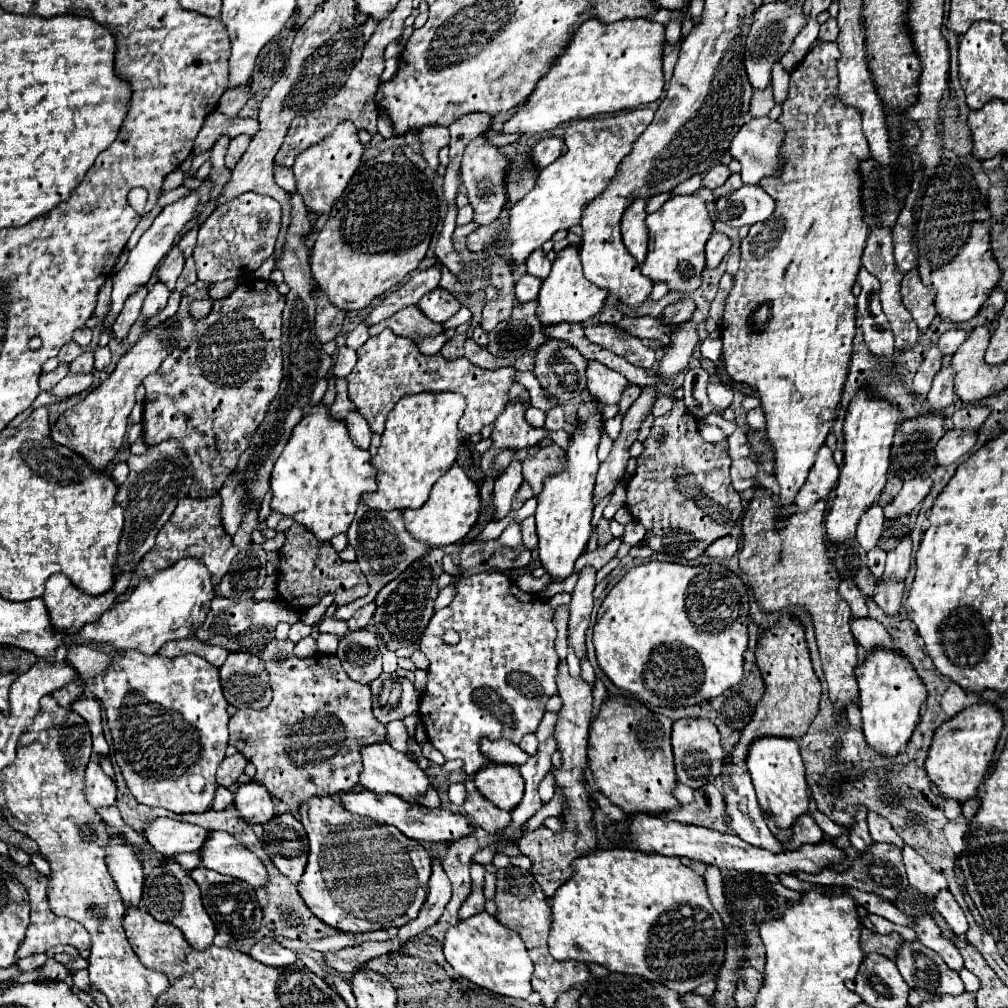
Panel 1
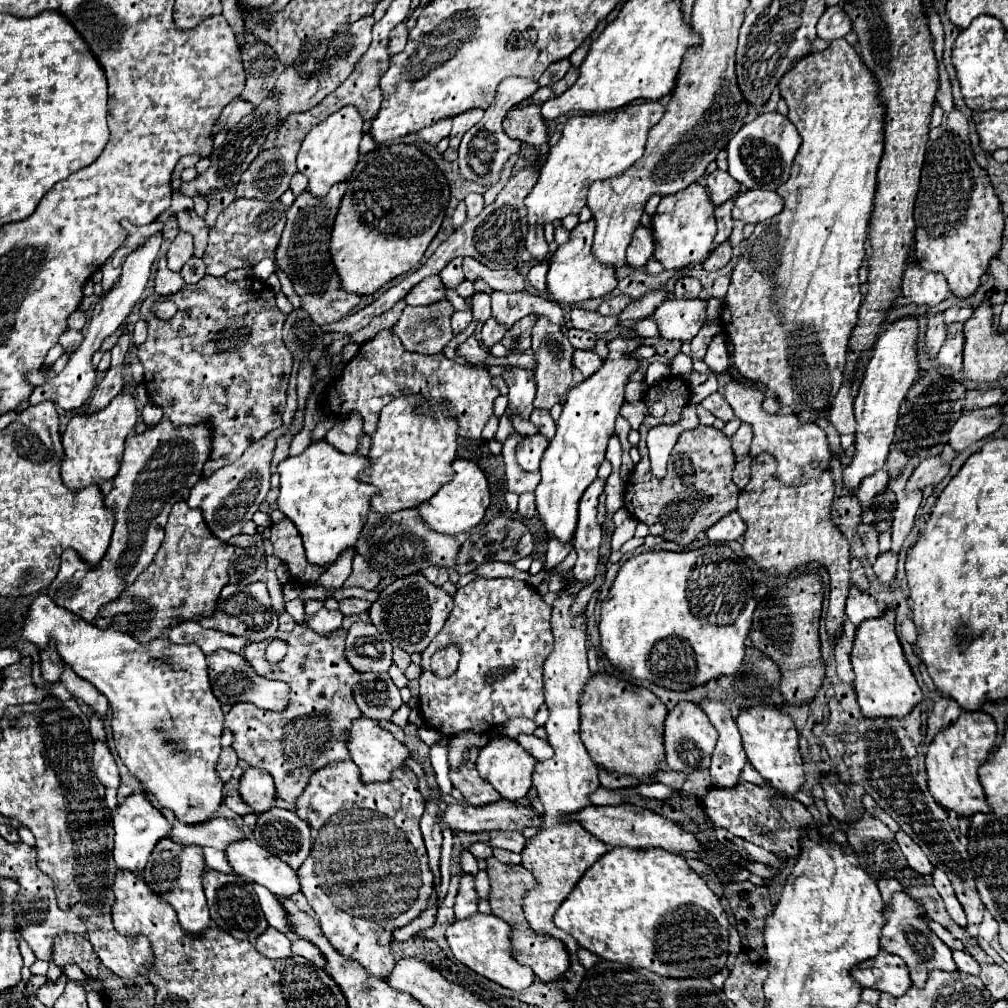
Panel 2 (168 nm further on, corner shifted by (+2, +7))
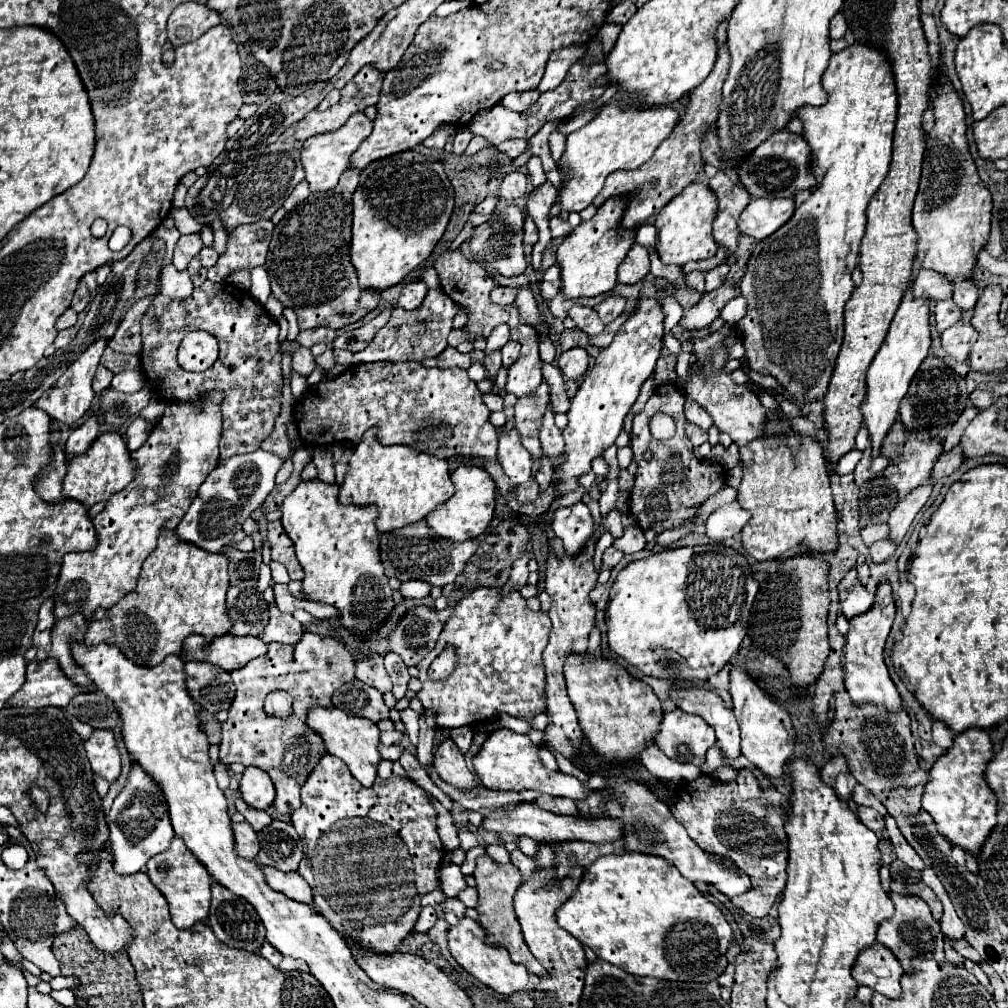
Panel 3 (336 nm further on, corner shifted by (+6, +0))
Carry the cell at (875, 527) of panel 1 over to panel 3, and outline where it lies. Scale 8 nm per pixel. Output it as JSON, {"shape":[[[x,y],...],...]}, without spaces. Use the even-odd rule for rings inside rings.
{"shape":[[[865,449],[863,451],[863,459],[855,467],[855,483],[857,483],[857,487],[861,487],[867,481],[871,481],[873,477],[881,475],[887,465],[889,465],[889,461],[883,455],[879,455],[877,459],[873,459],[873,457],[869,457],[869,451]]]}

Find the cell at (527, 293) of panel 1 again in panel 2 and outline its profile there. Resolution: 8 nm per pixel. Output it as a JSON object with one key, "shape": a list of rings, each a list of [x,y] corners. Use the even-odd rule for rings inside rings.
{"shape":[[[543,260],[543,262],[539,262],[537,266],[533,266],[533,268],[529,270],[529,274],[527,274],[527,282],[529,282],[539,294],[545,292],[545,276],[547,276],[547,270],[549,270],[549,262]]]}

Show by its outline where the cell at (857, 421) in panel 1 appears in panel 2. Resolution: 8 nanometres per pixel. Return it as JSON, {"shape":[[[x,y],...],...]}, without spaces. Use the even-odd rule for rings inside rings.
{"shape":[[[905,316],[905,318],[889,324],[887,330],[881,332],[881,336],[873,348],[871,360],[867,364],[865,376],[859,386],[859,394],[853,404],[855,406],[855,420],[857,420],[855,454],[853,454],[851,464],[843,472],[843,480],[849,490],[855,490],[865,476],[877,472],[887,462],[887,454],[891,450],[895,428],[897,428],[895,424],[899,418],[901,402],[919,374],[917,334],[919,334],[917,318]]]}

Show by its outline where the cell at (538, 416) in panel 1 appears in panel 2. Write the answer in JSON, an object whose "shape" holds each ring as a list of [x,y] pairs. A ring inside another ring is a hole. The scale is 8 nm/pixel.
{"shape":[[[533,410],[529,420],[537,426],[539,434],[543,434],[547,440],[551,440],[555,436],[555,422],[547,410]]]}

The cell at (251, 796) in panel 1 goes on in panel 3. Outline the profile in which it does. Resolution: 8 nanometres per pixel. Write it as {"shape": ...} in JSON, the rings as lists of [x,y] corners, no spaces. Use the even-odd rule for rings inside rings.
{"shape":[[[247,767],[239,785],[241,785],[239,787],[241,797],[249,807],[261,811],[267,811],[271,807],[275,799],[275,787],[265,771],[257,767]]]}

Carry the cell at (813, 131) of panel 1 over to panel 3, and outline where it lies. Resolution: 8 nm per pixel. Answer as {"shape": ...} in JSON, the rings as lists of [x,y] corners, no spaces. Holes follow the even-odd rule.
{"shape":[[[859,43],[855,45],[849,45],[845,47],[841,53],[835,53],[831,55],[831,61],[829,61],[829,67],[825,69],[823,77],[821,77],[821,85],[823,89],[827,91],[829,99],[825,105],[819,105],[819,107],[799,107],[795,113],[797,117],[803,121],[803,139],[807,141],[809,149],[811,149],[811,165],[809,165],[809,171],[817,177],[817,185],[811,187],[811,189],[805,189],[805,191],[797,191],[795,193],[795,213],[793,217],[783,225],[779,227],[773,235],[761,239],[747,261],[745,265],[745,275],[739,283],[739,289],[741,289],[741,295],[747,299],[747,313],[741,321],[735,323],[735,329],[737,333],[741,333],[741,341],[743,341],[743,347],[745,347],[745,363],[751,371],[755,373],[769,373],[773,375],[783,387],[787,387],[787,393],[791,397],[791,401],[797,405],[797,407],[807,407],[811,405],[813,401],[819,401],[825,397],[827,393],[827,387],[829,387],[829,379],[833,375],[833,369],[835,369],[835,363],[837,363],[837,355],[839,355],[839,349],[841,349],[841,343],[843,343],[843,309],[845,309],[845,303],[849,301],[855,285],[851,281],[851,273],[853,269],[857,267],[857,257],[859,257],[859,243],[861,243],[861,237],[865,233],[865,225],[867,225],[867,205],[871,201],[871,197],[875,195],[875,191],[879,189],[879,185],[883,183],[885,175],[887,175],[887,167],[891,163],[891,143],[893,143],[893,127],[895,127],[895,117],[897,117],[897,91],[893,87],[893,77],[889,75],[889,63],[885,63],[885,59],[881,59],[881,53],[879,51],[869,51],[869,47],[861,47]]]}

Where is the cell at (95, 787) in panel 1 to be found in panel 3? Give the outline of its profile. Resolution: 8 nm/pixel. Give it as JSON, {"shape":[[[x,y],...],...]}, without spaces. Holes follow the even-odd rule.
{"shape":[[[107,729],[95,731],[87,741],[85,741],[85,751],[89,755],[91,769],[95,775],[107,779],[109,783],[115,783],[119,773],[121,773],[121,759],[119,751],[115,747],[115,737]]]}

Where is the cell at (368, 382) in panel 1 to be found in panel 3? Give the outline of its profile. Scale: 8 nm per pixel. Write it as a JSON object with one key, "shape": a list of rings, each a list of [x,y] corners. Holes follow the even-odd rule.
{"shape":[[[377,361],[377,363],[359,363],[359,365],[351,365],[349,369],[345,369],[341,375],[333,377],[333,379],[327,379],[327,381],[321,381],[313,387],[309,387],[301,399],[297,401],[295,405],[295,419],[297,419],[297,429],[299,429],[299,437],[303,439],[305,445],[331,445],[331,443],[337,443],[337,441],[345,441],[345,443],[359,443],[363,433],[373,427],[373,425],[379,425],[379,441],[381,445],[411,445],[415,451],[421,451],[421,453],[431,453],[435,457],[441,457],[441,459],[447,459],[451,455],[479,455],[486,459],[497,460],[497,433],[495,433],[495,427],[489,423],[489,415],[491,411],[487,409],[487,405],[483,403],[483,393],[477,389],[477,383],[471,381],[467,377],[467,371],[465,369],[429,369],[429,367],[423,367],[421,363],[391,363],[391,361]]]}

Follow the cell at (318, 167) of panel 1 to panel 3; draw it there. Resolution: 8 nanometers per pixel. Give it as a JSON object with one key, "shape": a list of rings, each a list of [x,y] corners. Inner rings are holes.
{"shape":[[[355,113],[337,131],[313,135],[313,137],[309,137],[305,141],[303,151],[301,151],[301,165],[305,169],[305,179],[309,181],[309,189],[313,193],[315,191],[329,191],[329,189],[333,189],[337,185],[341,173],[351,163],[351,155],[357,151],[357,147],[361,145],[361,141],[371,133],[371,129],[373,129],[373,123],[363,113]]]}

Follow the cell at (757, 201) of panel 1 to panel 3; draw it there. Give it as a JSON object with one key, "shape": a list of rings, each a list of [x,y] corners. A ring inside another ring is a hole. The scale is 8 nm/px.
{"shape":[[[753,199],[741,211],[737,227],[755,239],[765,239],[793,215],[793,199]]]}

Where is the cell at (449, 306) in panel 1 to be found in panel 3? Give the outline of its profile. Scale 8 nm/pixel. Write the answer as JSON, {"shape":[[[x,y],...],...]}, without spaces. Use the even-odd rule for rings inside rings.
{"shape":[[[417,281],[417,283],[405,285],[405,289],[401,291],[401,297],[399,297],[399,307],[403,307],[403,309],[417,309],[423,303],[427,291],[429,289],[427,289],[425,281]]]}

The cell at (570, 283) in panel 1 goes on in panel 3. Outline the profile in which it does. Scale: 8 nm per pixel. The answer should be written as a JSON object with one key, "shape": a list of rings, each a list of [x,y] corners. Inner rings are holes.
{"shape":[[[609,199],[603,203],[595,217],[583,221],[575,227],[557,249],[557,265],[561,269],[561,293],[567,299],[579,297],[595,297],[601,293],[609,293],[617,285],[617,267],[625,259],[629,247],[633,245],[633,235],[617,235],[617,219],[621,219],[621,203],[619,199]]]}

